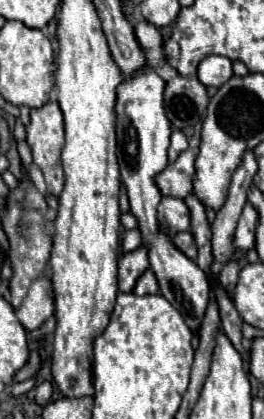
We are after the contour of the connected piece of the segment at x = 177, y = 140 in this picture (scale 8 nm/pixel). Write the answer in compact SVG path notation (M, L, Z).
M176 129L176 131L172 133L170 149L168 149L168 157L170 157L170 161L176 161L176 159L178 159L178 155L180 155L184 149L188 149L188 141L186 141L184 133Z

